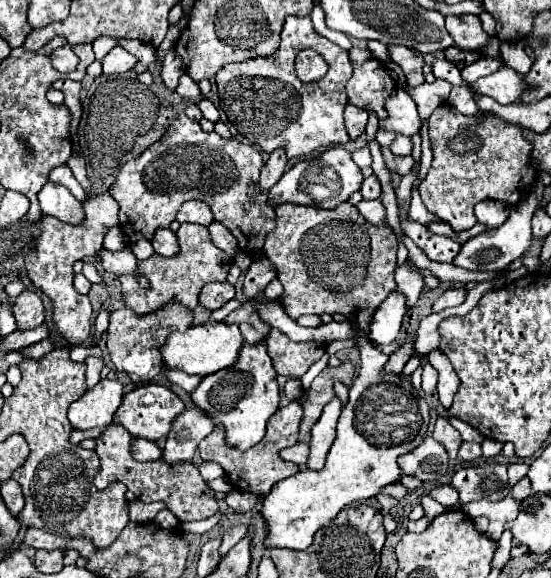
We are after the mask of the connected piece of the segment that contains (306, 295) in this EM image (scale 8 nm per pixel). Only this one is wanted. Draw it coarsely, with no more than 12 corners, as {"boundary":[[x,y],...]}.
{"boundary":[[283,203],[263,253],[291,319],[367,331],[397,237],[351,205]]}

